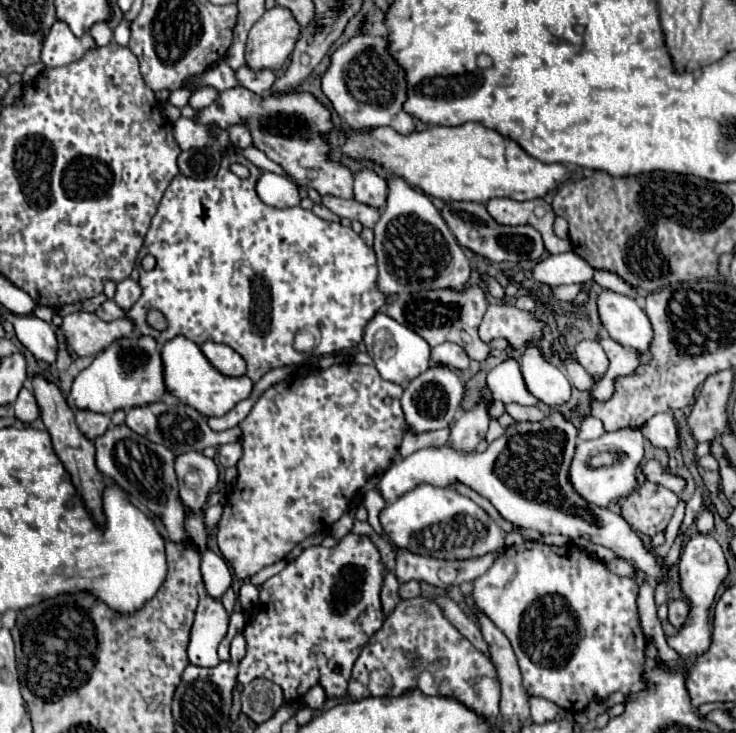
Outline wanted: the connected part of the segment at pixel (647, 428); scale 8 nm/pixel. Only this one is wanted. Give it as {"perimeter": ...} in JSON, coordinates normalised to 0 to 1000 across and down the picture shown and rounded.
{"perimeter":[[[889,565],[872,584],[872,595],[886,603],[891,611],[902,614],[918,614],[924,606],[921,578],[913,565]]]}

